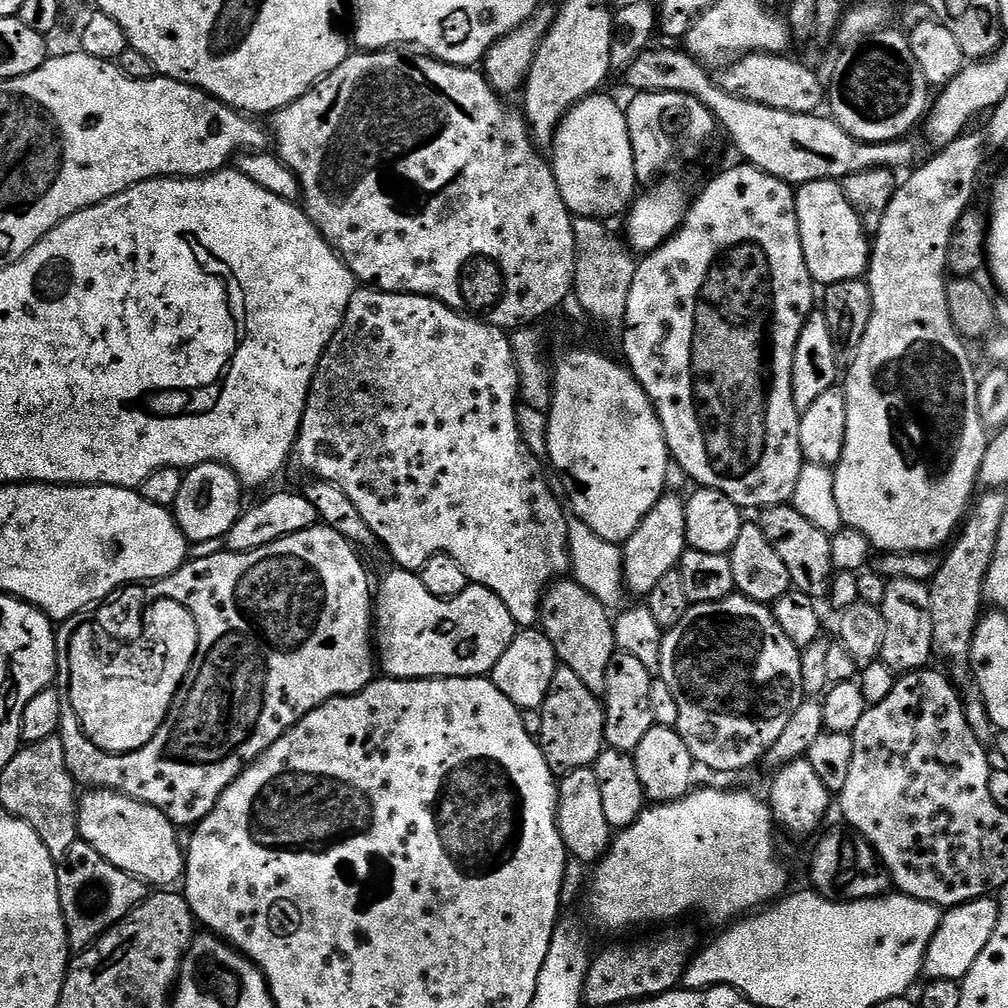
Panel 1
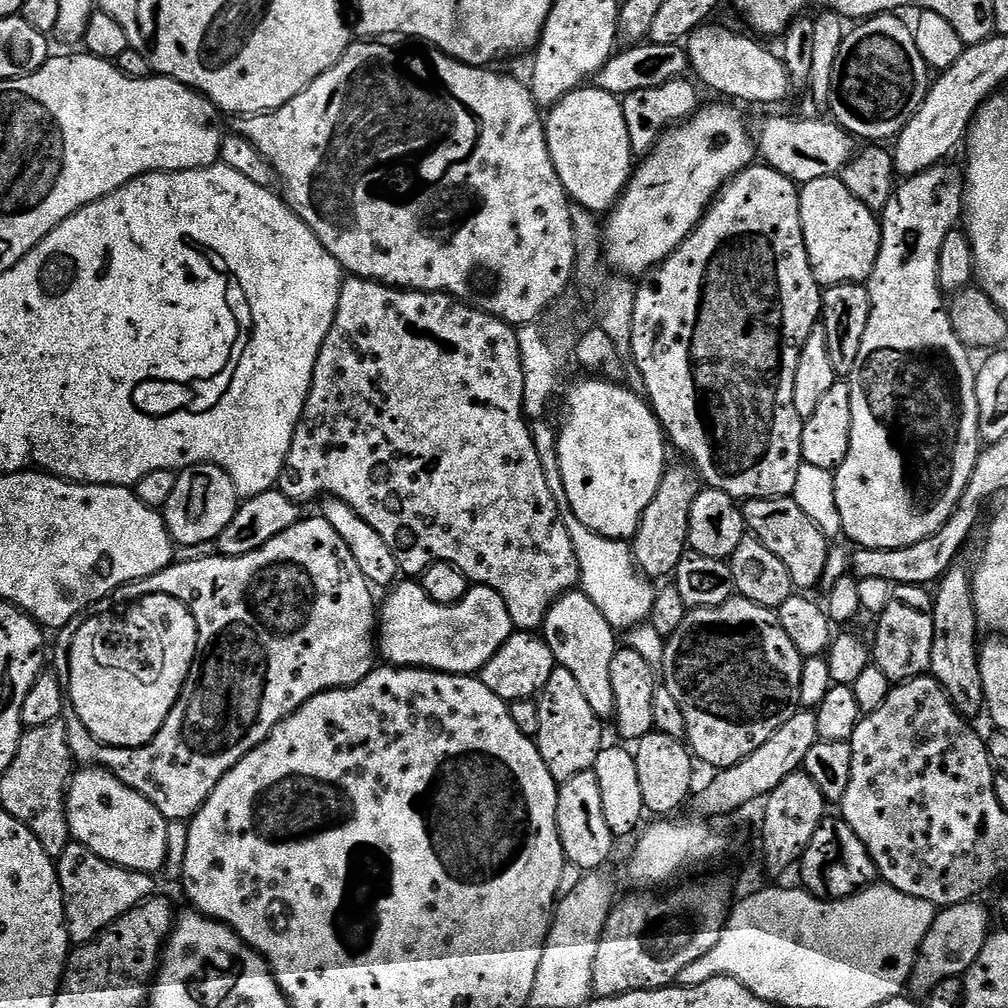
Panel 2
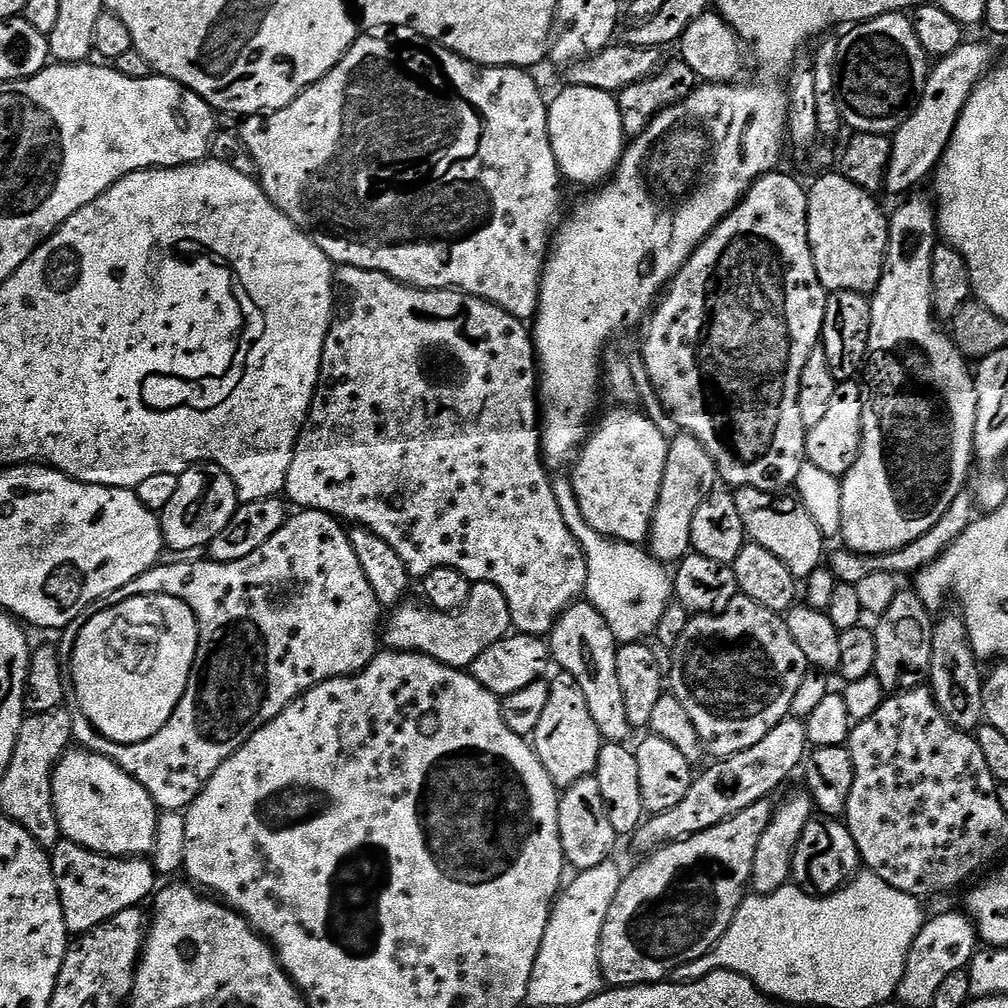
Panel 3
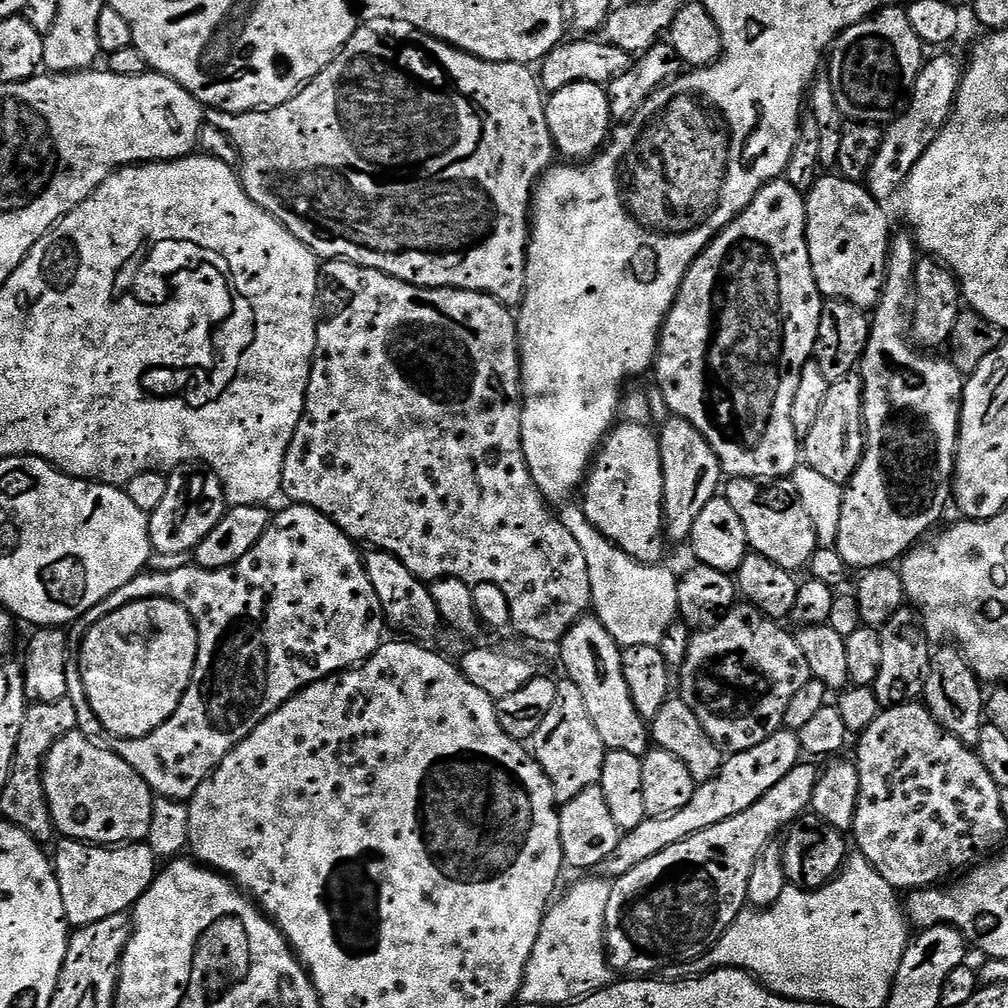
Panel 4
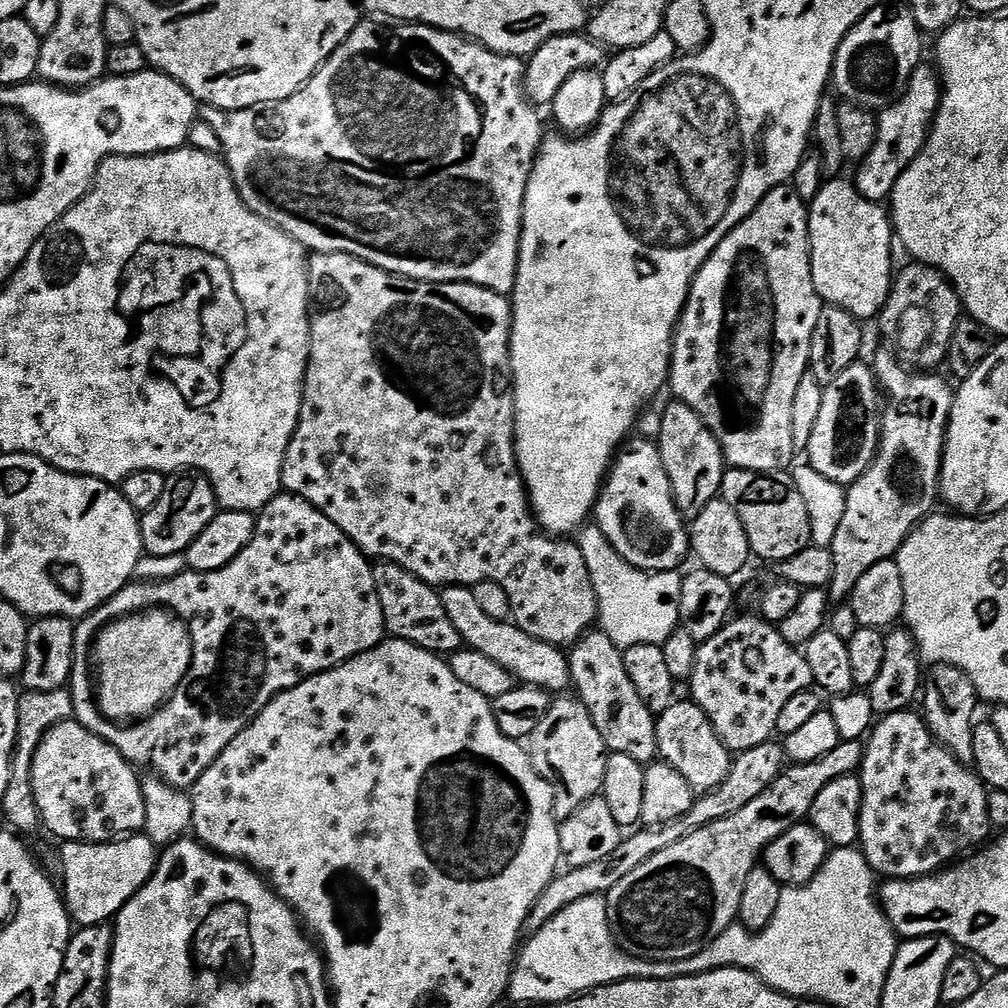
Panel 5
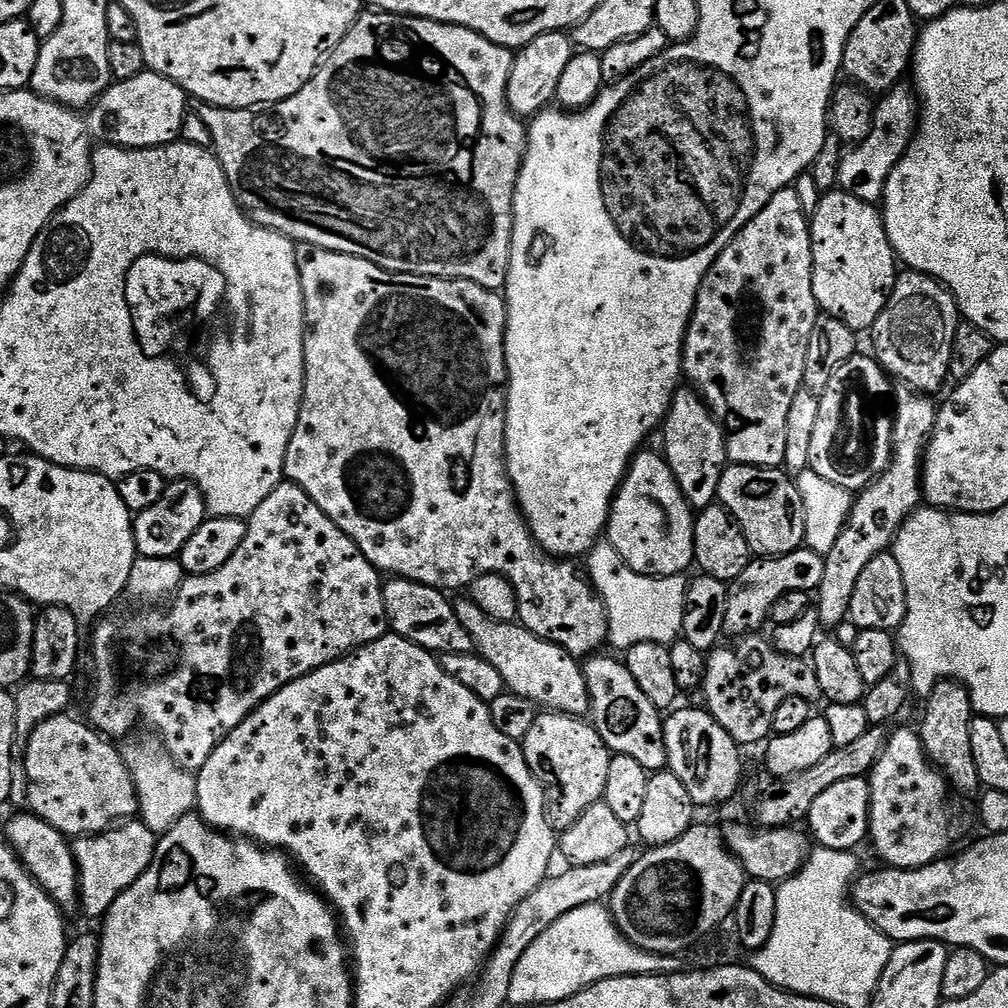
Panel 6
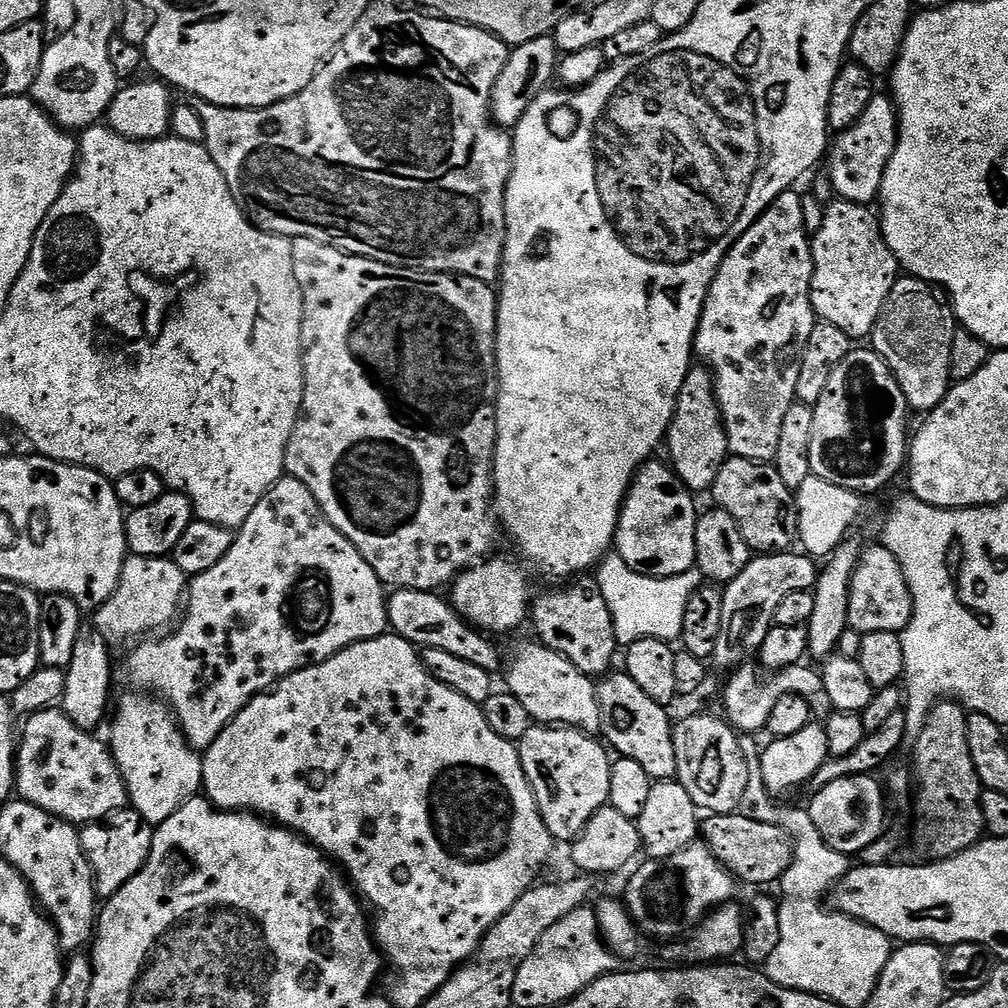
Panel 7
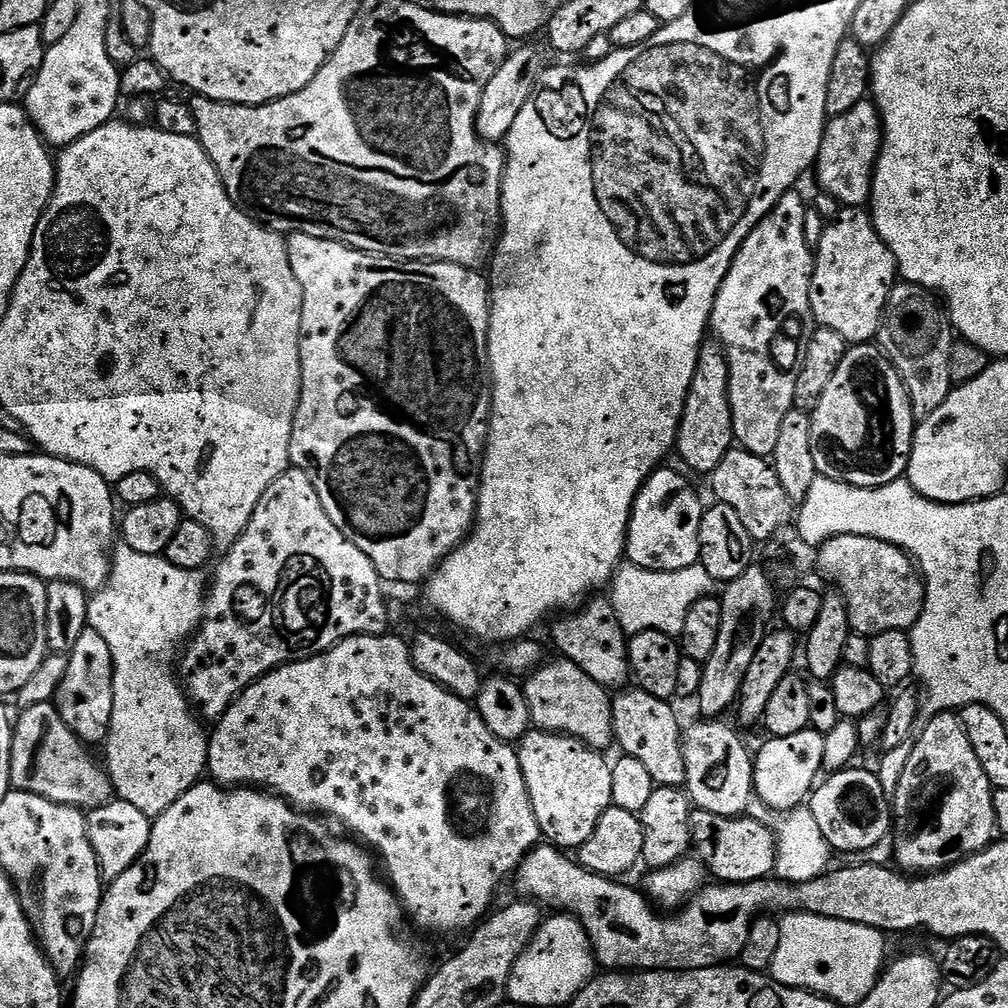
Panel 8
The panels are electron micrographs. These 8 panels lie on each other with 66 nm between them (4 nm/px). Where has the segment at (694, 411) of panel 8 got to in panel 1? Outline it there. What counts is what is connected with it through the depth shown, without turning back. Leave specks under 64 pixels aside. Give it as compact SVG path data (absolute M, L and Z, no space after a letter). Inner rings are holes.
M665 494L650 510L650 514L646 514L646 518L642 518L638 530L634 530L631 538L625 540L622 545L624 582L627 591L631 595L634 593L647 596L663 575L679 569L682 554L688 549L685 497Z

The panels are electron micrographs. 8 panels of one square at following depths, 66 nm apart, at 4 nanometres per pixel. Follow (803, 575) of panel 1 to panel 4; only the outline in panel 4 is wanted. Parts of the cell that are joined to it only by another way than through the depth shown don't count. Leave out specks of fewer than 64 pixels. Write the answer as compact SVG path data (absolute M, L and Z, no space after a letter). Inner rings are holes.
M731 477L723 485L722 495L734 506L742 527L746 529L748 547L755 555L770 558L787 572L799 573L799 568L807 569L816 553L818 541L812 531L810 514L802 506L799 496L791 487L779 483L764 483L758 480Z

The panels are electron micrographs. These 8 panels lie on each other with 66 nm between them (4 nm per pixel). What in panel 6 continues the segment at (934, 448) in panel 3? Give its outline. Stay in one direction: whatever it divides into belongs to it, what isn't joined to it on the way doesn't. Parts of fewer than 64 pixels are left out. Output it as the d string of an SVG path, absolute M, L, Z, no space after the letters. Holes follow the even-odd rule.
M928 394L907 395L897 395L894 400L891 464L855 497L848 521L838 534L838 542L834 542L834 546L824 557L826 571L822 574L820 587L814 592L814 611L820 615L820 623L825 629L835 629L837 624L848 619L854 586L858 586L862 570L866 570L866 566L870 566L870 562L874 562L878 554L891 549L896 533L905 520L921 507L924 449L932 437L938 404Z

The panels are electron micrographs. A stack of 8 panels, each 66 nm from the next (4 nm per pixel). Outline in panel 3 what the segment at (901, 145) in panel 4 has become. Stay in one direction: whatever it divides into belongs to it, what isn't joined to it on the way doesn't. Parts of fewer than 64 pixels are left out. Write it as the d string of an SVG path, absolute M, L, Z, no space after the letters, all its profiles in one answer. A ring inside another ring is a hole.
M965 42L958 46L958 50L954 50L948 56L941 56L935 61L934 67L928 73L928 81L918 106L912 111L910 118L906 118L906 122L896 129L891 137L892 153L888 163L888 171L884 174L884 188L887 191L890 190L894 195L903 197L908 194L903 194L903 192L910 191L915 184L920 184L927 176L929 179L933 175L936 165L944 159L944 152L948 149L948 143L954 134L954 126L958 122L958 118L962 114L970 94L976 88L976 83L980 80L980 77L984 75L986 69L993 63L993 60L991 60L992 48L990 45Z

